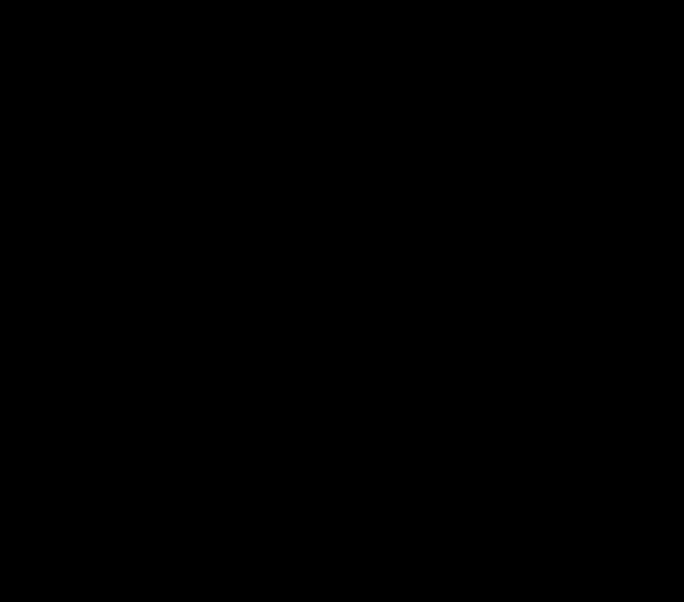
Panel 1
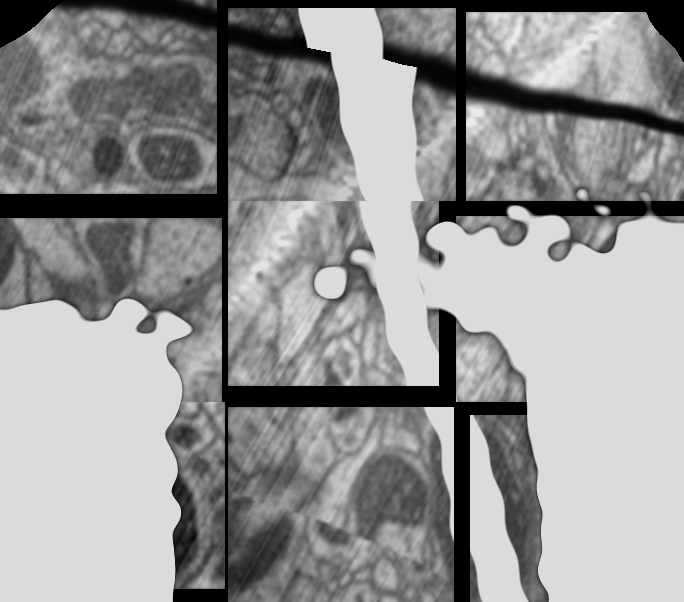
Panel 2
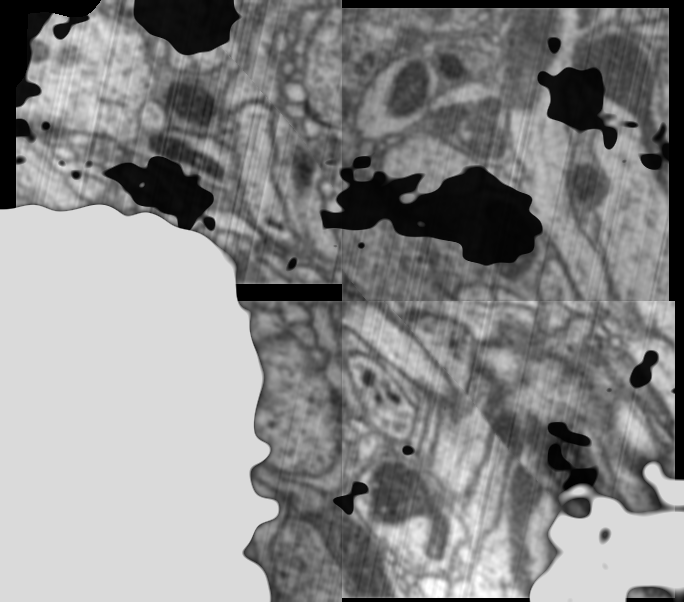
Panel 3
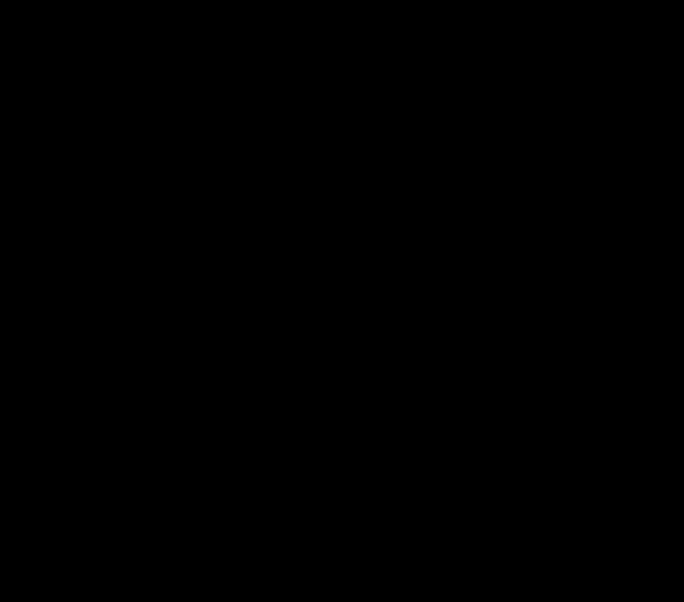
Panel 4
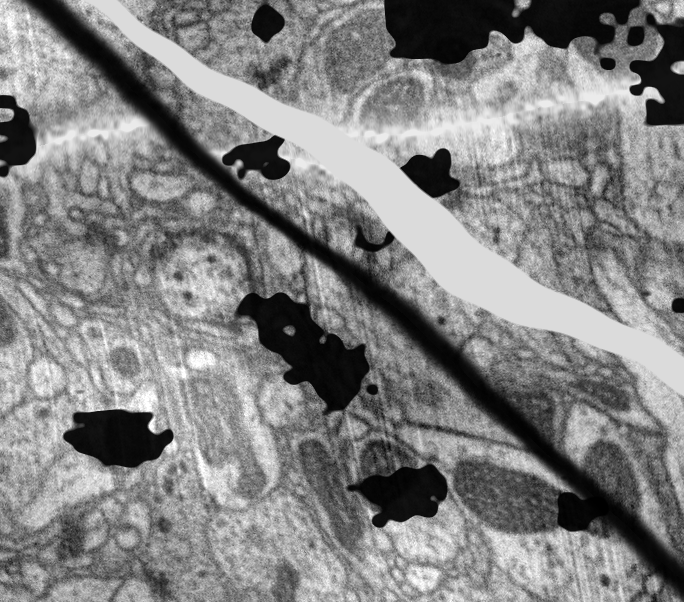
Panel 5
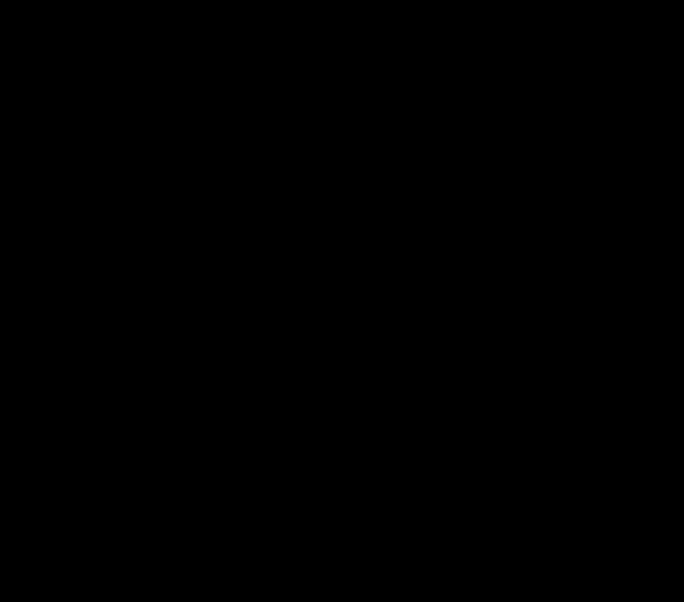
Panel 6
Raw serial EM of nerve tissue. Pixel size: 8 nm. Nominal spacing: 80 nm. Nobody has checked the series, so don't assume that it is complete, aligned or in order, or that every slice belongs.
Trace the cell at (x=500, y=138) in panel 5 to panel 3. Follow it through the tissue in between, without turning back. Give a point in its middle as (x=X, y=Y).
(x=422, y=167)

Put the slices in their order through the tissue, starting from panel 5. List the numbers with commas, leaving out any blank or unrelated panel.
5, 2, 3

